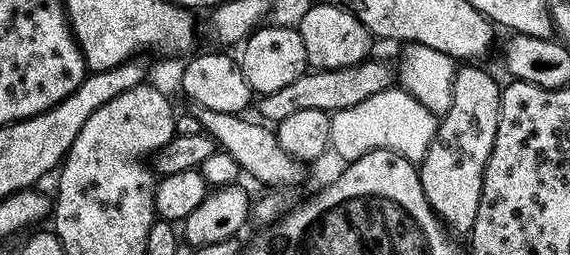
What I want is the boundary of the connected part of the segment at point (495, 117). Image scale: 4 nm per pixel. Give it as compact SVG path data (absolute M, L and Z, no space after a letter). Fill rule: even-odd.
M478 64L459 65L452 84L451 107L446 114L441 115L438 133L434 135L428 152L422 157L418 166L420 184L424 188L424 196L428 204L455 235L469 235L474 227L476 208L480 208L480 192L484 184L488 156L492 156L492 144L496 144L496 124L500 124L501 99L502 86L488 71L481 70Z

